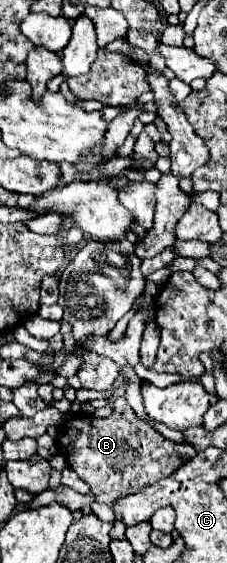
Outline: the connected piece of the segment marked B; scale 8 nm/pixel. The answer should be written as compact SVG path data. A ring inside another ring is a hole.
M124 397L115 401L109 417L87 417L77 413L63 419L59 423L57 447L59 453L65 455L69 467L91 487L97 501L105 505L157 483L197 455L190 444L170 441L140 420Z

